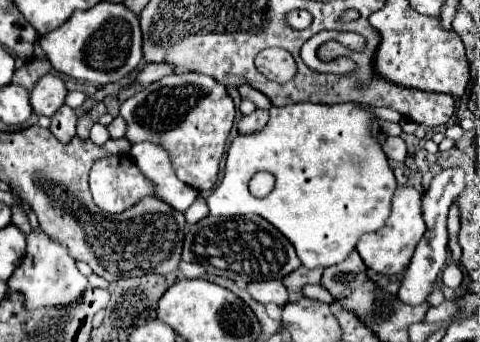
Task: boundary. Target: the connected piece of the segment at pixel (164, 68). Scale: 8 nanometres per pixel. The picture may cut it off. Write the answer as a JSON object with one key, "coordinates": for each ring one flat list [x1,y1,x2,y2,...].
{"coordinates":[[147,63,145,67,139,69,137,83,139,85,149,85,149,83,153,83,153,81,165,77,165,75,171,75,171,73,173,73,173,69,171,69,169,63]]}

